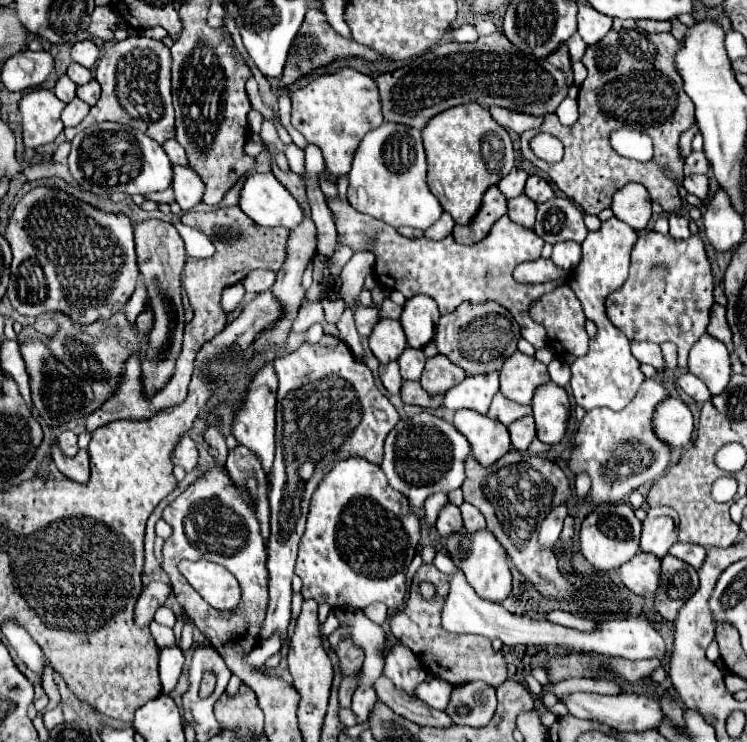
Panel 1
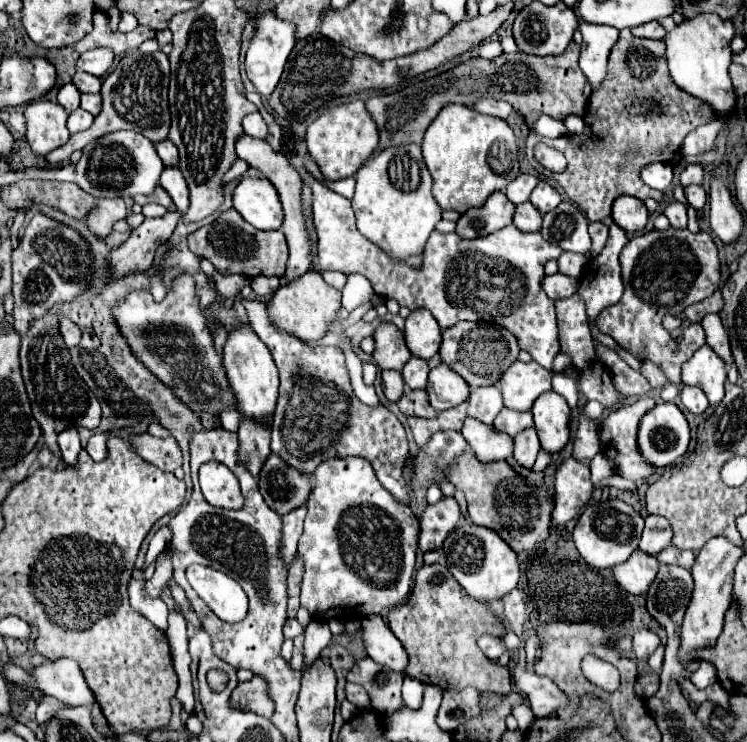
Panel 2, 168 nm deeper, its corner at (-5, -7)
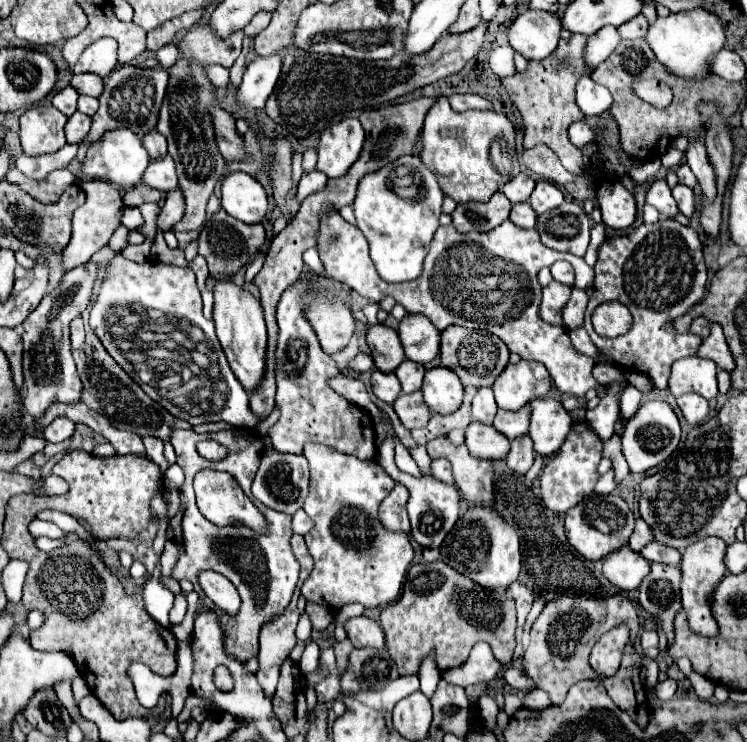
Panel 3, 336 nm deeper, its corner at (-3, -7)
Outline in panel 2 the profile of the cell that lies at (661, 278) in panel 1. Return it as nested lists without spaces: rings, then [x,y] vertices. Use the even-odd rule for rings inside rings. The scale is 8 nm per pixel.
[[[676,228],[664,232],[652,230],[636,236],[622,250],[622,276],[626,292],[618,304],[606,308],[606,312],[598,316],[600,332],[610,334],[626,350],[640,352],[660,364],[668,380],[680,386],[680,368],[700,346],[704,346],[704,328],[702,324],[692,322],[690,328],[684,328],[678,344],[664,330],[662,318],[666,314],[684,312],[684,308],[708,298],[720,286],[720,260],[714,240],[706,232],[692,234],[690,230]]]

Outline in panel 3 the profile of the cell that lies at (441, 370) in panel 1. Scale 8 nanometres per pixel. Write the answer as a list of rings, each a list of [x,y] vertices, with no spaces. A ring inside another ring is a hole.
[[[444,366],[426,372],[422,394],[426,406],[436,414],[452,414],[462,404],[462,384],[456,380],[456,374]]]

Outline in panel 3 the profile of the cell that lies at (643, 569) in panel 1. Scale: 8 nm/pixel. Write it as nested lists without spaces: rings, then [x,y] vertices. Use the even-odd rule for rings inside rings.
[[[622,546],[602,558],[602,574],[610,584],[616,584],[622,590],[636,590],[648,572],[650,562],[630,546]]]

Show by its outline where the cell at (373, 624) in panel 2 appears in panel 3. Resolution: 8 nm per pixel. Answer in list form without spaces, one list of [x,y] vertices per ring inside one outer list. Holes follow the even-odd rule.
[[[358,616],[358,618],[346,620],[344,622],[344,630],[346,630],[346,636],[350,638],[350,642],[356,648],[364,648],[364,646],[384,648],[386,646],[382,628],[374,620],[370,620],[366,616]]]

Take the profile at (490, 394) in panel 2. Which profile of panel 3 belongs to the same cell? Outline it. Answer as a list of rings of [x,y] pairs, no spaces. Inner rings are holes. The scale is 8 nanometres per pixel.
[[[480,388],[478,390],[478,394],[472,400],[472,416],[478,422],[492,424],[492,420],[496,416],[496,402],[494,402],[492,388]]]

